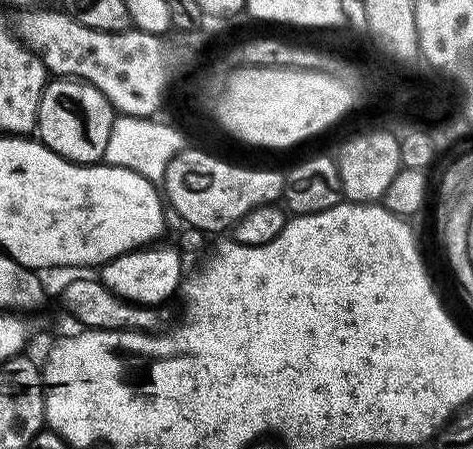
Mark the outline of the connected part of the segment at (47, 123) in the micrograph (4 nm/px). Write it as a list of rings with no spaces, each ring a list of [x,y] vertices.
[[[55,77],[41,93],[35,131],[39,142],[63,159],[95,165],[103,159],[116,118],[117,112],[111,102],[94,85],[74,77]]]

